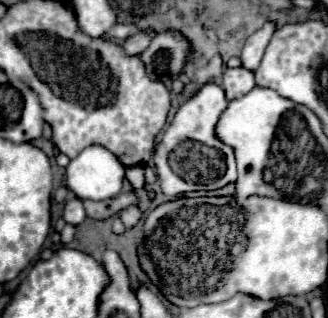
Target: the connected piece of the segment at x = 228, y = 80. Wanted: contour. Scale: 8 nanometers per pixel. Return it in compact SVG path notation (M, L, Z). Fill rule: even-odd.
M226 68L224 72L224 82L222 88L226 90L226 98L228 100L236 100L240 96L244 96L246 92L250 92L256 86L254 82L254 72L246 70L246 68Z

